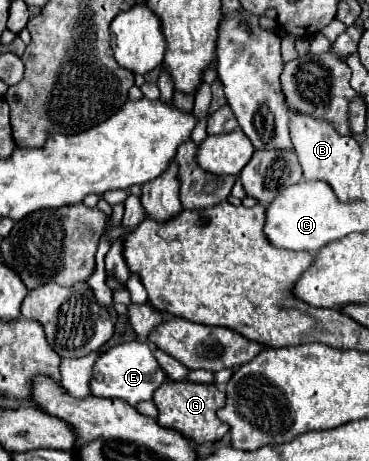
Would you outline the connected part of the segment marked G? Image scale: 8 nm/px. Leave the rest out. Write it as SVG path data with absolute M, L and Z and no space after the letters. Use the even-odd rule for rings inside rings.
M166 380L154 392L154 404L158 408L158 424L164 428L172 428L178 434L194 440L196 444L216 442L228 432L228 424L224 424L216 412L224 406L226 394L220 392L214 384L194 384L194 382L172 382Z

